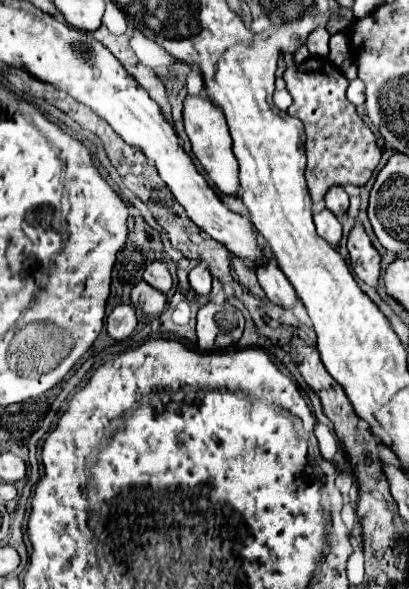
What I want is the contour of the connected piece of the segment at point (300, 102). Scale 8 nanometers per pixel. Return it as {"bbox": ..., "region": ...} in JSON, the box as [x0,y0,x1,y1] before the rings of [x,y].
{"bbox":[284,57,382,205],"region":[[[309,57],[284,71],[286,89],[292,95],[288,115],[298,117],[306,127],[306,181],[312,201],[320,205],[324,195],[334,185],[366,185],[372,171],[378,167],[382,151],[374,133],[362,123],[354,105],[346,99],[348,79],[326,59]]]}

